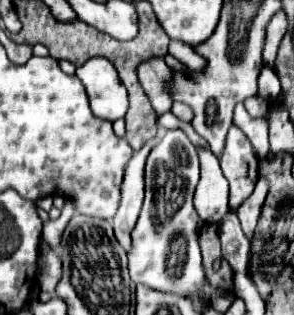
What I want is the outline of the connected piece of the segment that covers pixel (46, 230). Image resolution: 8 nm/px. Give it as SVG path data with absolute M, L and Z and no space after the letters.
M65 201L65 207L61 211L61 217L57 221L49 221L43 225L43 241L51 247L51 249L57 249L59 243L61 243L61 235L69 223L73 215L73 205L69 205L69 201Z

